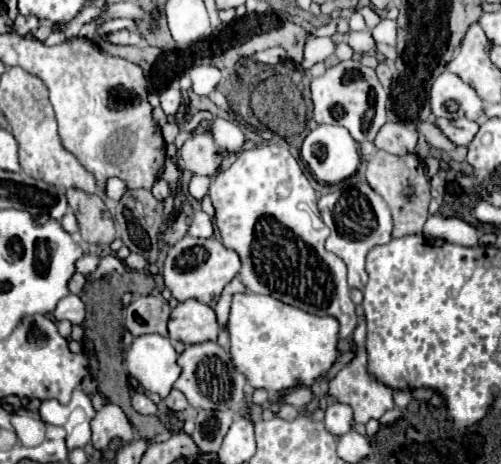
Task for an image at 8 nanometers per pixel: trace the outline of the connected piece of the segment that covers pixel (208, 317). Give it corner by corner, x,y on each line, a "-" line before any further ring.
198,300
180,302
172,310
168,330
170,338
184,344
200,344
208,340
216,342
218,338
218,322
214,310

